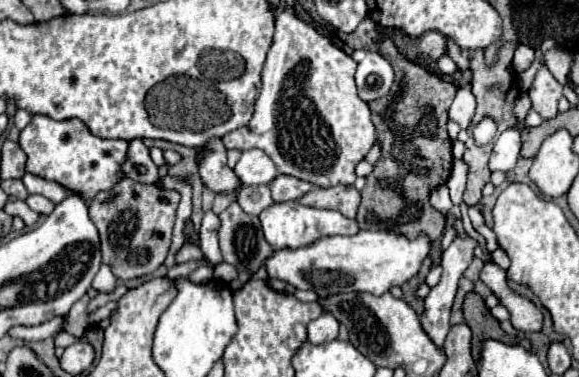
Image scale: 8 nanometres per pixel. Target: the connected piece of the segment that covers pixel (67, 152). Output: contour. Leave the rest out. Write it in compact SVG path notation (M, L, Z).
M34 114L30 124L20 132L18 144L28 156L26 172L58 182L86 202L92 200L98 192L112 190L114 184L124 178L122 164L126 162L128 142L98 138L90 134L86 124L78 118L54 120L44 114Z

